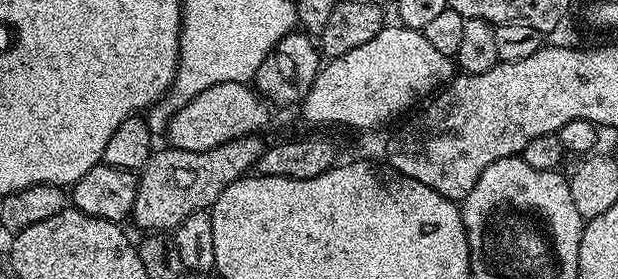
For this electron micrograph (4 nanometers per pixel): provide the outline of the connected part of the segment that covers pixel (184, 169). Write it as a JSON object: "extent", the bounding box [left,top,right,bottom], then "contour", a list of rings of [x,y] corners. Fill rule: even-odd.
{"extent":[130,136,257,232],"contour":[[[248,136],[229,140],[217,148],[205,152],[185,152],[174,148],[156,149],[142,170],[137,174],[135,203],[130,217],[135,218],[143,232],[171,232],[193,212],[207,210],[214,206],[229,184],[244,177],[247,170],[256,165],[257,149],[254,137]]]}

